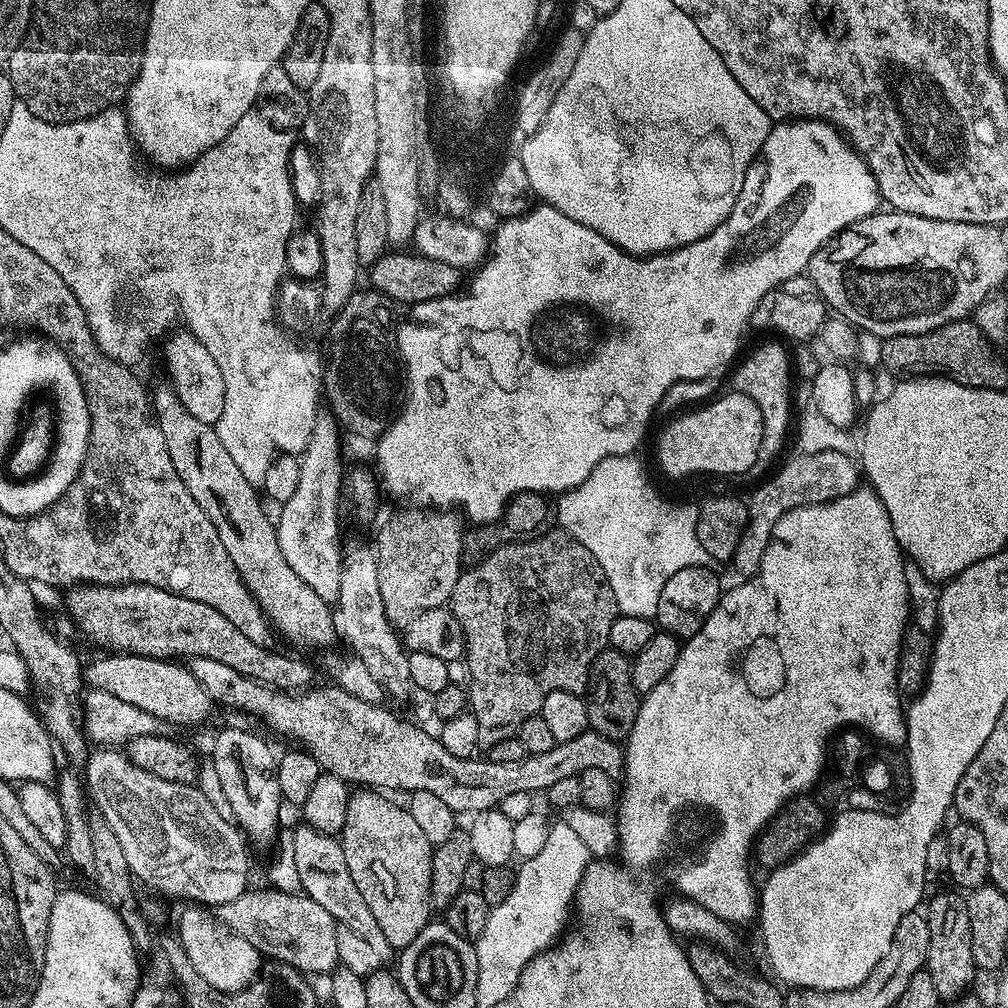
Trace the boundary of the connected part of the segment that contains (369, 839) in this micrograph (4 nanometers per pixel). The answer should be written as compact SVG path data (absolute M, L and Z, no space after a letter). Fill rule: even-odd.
M356 790L352 792L350 802L346 806L346 826L342 833L342 843L346 854L346 863L350 875L358 886L363 900L370 906L379 929L386 936L386 941L394 950L402 950L422 934L422 930L433 919L434 905L430 898L430 874L432 873L433 845L414 822L407 807L387 800L387 795L376 790Z

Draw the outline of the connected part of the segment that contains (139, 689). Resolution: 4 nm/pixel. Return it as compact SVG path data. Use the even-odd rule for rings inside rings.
M104 654L101 660L83 669L83 683L89 689L105 691L123 702L162 719L169 726L200 724L208 716L210 701L203 686L192 677L187 667L172 660L155 660L149 656Z

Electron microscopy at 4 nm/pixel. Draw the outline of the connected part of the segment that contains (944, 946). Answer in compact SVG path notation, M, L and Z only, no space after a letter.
M959 891L940 892L927 901L926 915L930 926L930 950L926 971L934 978L941 1001L955 1000L969 991L972 979L978 975L974 950L970 950L970 914L967 899Z

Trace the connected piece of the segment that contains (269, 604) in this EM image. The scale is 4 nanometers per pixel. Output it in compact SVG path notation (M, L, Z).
M183 406L177 407L174 415L176 420L168 412L158 418L162 438L166 438L166 450L170 450L170 462L174 462L174 470L178 470L178 478L186 482L186 490L190 490L194 502L198 502L198 506L206 510L206 518L214 522L214 530L218 530L218 538L222 538L222 546L226 546L226 554L230 554L240 581L248 587L271 627L300 648L328 648L337 643L336 621L329 601L318 598L318 594L290 570L286 558L282 558L276 525L260 505L262 496L257 485L246 482L211 423L199 420Z

